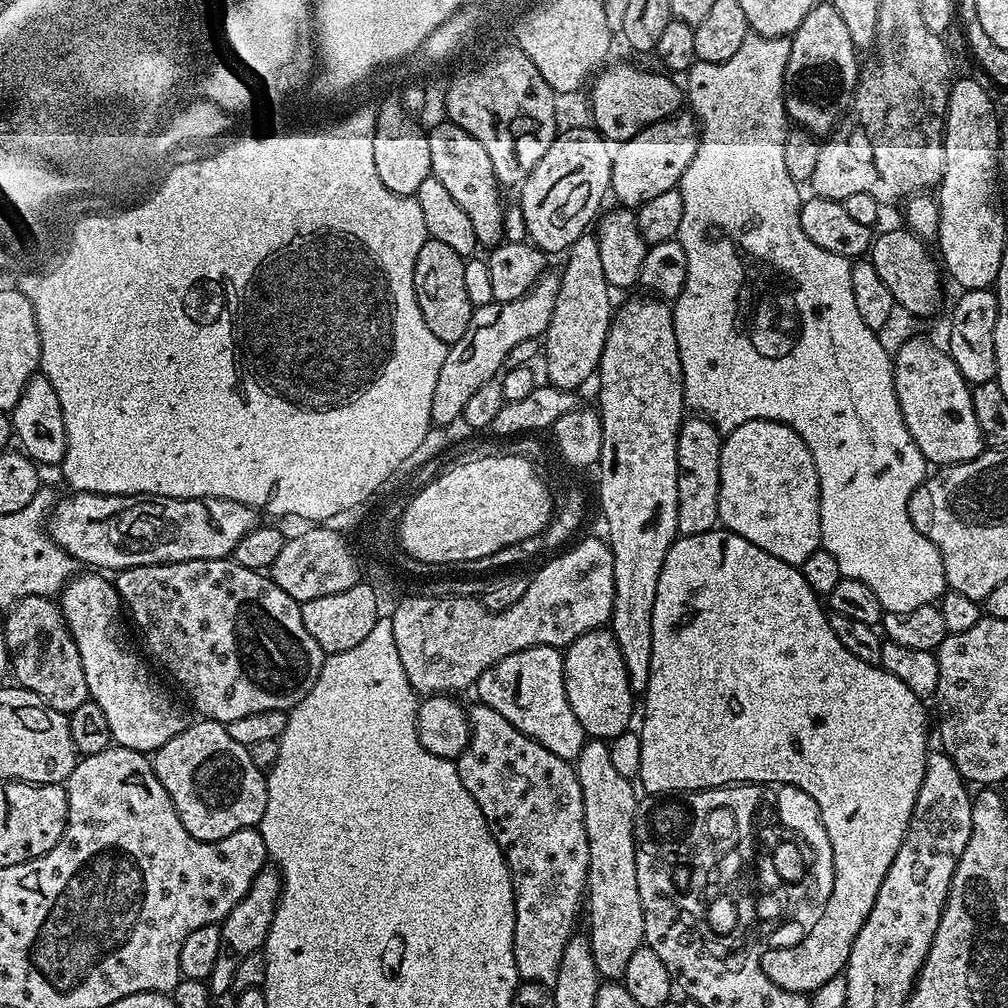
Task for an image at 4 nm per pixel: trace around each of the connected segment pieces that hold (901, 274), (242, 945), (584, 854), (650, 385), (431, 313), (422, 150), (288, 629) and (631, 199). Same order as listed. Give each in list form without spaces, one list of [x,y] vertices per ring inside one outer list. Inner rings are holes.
[[[907,227],[892,228],[875,237],[870,249],[870,259],[874,270],[878,270],[878,278],[886,282],[886,290],[890,290],[895,307],[905,308],[912,316],[932,316],[940,308],[940,276],[942,268],[937,257],[928,253],[923,239]]]
[[[272,866],[264,867],[254,878],[254,882],[250,882],[250,890],[246,890],[246,894],[238,902],[238,906],[234,906],[234,910],[230,910],[230,914],[220,924],[218,959],[214,961],[214,970],[208,975],[206,981],[213,997],[220,998],[227,992],[231,993],[234,973],[238,971],[240,963],[250,954],[263,949],[270,926],[274,922],[274,914],[280,901],[281,887],[279,871]]]
[[[479,702],[473,704],[473,708],[469,707],[467,709],[468,721],[470,722],[470,742],[466,746],[466,750],[462,750],[462,754],[456,759],[458,778],[462,778],[462,786],[466,786],[466,790],[470,790],[470,798],[474,798],[474,802],[478,802],[478,810],[482,810],[482,818],[486,818],[486,826],[490,830],[490,834],[494,834],[494,842],[498,842],[510,870],[514,902],[516,903],[514,906],[514,946],[512,949],[514,950],[514,962],[520,979],[529,984],[551,986],[558,978],[558,966],[562,962],[562,950],[566,950],[566,942],[577,931],[576,915],[579,912],[581,915],[582,901],[586,896],[590,846],[586,838],[582,786],[578,786],[575,767],[569,761],[558,758],[558,754],[550,754],[550,750],[546,750],[546,746],[534,742],[529,736],[522,734],[514,726],[510,726],[510,722],[506,722],[506,718],[502,718],[502,714],[498,714],[498,710]]]
[[[663,299],[628,300],[624,305],[615,309],[612,325],[606,334],[606,346],[602,350],[598,381],[600,380],[600,421],[602,422],[602,450],[598,461],[600,468],[600,512],[604,515],[604,524],[608,527],[606,539],[614,554],[614,610],[610,621],[610,631],[618,642],[618,650],[622,654],[622,662],[626,662],[626,674],[633,693],[642,694],[648,689],[650,678],[650,654],[654,646],[652,633],[652,615],[654,614],[654,594],[658,594],[658,574],[662,574],[662,562],[666,562],[666,554],[672,543],[678,539],[678,434],[680,425],[686,419],[686,405],[684,403],[684,375],[682,362],[678,354],[678,338],[674,338],[674,322],[672,309]]]
[[[431,238],[422,250],[418,250],[418,262],[414,262],[414,294],[418,298],[418,310],[422,310],[422,318],[434,338],[446,345],[458,342],[458,338],[466,334],[466,326],[470,326],[474,311],[466,295],[466,285],[462,283],[464,262],[465,257],[457,254],[451,246]]]
[[[399,99],[384,101],[376,110],[374,164],[382,184],[399,196],[413,196],[432,173],[430,144],[427,133],[418,128],[416,120],[402,108]]]
[[[231,558],[191,560],[181,564],[147,564],[146,566],[121,568],[115,573],[114,583],[116,593],[120,595],[131,623],[133,625],[136,623],[140,627],[141,634],[144,635],[144,644],[148,647],[149,652],[147,655],[153,661],[156,659],[184,687],[185,694],[192,699],[192,704],[200,711],[201,717],[217,720],[219,724],[227,726],[230,722],[234,722],[234,718],[246,718],[246,714],[258,714],[262,710],[288,712],[298,702],[302,702],[302,698],[306,698],[306,694],[312,689],[322,670],[326,654],[320,649],[318,642],[314,642],[314,638],[310,638],[306,626],[302,626],[300,601],[290,598],[290,594],[286,594],[286,590],[282,590],[272,581],[271,575],[255,568],[242,566],[237,560]]]
[[[677,114],[643,128],[638,135],[629,140],[621,140],[612,148],[612,186],[611,195],[616,195],[617,205],[633,210],[641,204],[650,202],[658,194],[679,185],[686,166],[694,158],[700,141],[697,121],[691,115]]]

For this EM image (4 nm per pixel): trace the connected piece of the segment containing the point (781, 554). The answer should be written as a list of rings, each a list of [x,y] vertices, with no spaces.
[[[751,420],[742,426],[738,426],[733,432],[727,433],[723,437],[720,446],[720,501],[718,502],[718,514],[720,515],[719,523],[727,531],[746,538],[746,542],[754,542],[754,546],[758,546],[758,550],[766,550],[766,554],[774,554],[774,558],[782,558],[782,562],[787,564],[797,566],[804,564],[806,558],[810,558],[810,554],[814,554],[822,547],[820,543],[820,479],[816,473],[814,458],[806,446],[806,442],[802,442],[802,438],[790,425],[779,424],[773,420]]]

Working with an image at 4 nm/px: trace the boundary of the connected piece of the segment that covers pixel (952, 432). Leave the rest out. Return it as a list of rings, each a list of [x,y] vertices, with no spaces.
[[[920,336],[910,337],[894,352],[892,373],[906,430],[929,465],[961,464],[985,451],[984,436],[978,418],[974,418],[972,388],[941,345],[939,348]]]

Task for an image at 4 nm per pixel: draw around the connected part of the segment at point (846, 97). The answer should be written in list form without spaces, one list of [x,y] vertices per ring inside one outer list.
[[[817,2],[814,10],[802,18],[791,37],[790,58],[784,71],[784,111],[788,113],[789,121],[795,127],[805,128],[813,134],[828,134],[844,118],[848,107],[852,105],[852,96],[856,92],[856,83],[860,80],[861,61],[856,61],[858,50],[850,38],[850,30],[846,30],[846,22],[838,10],[834,10],[831,2]]]

